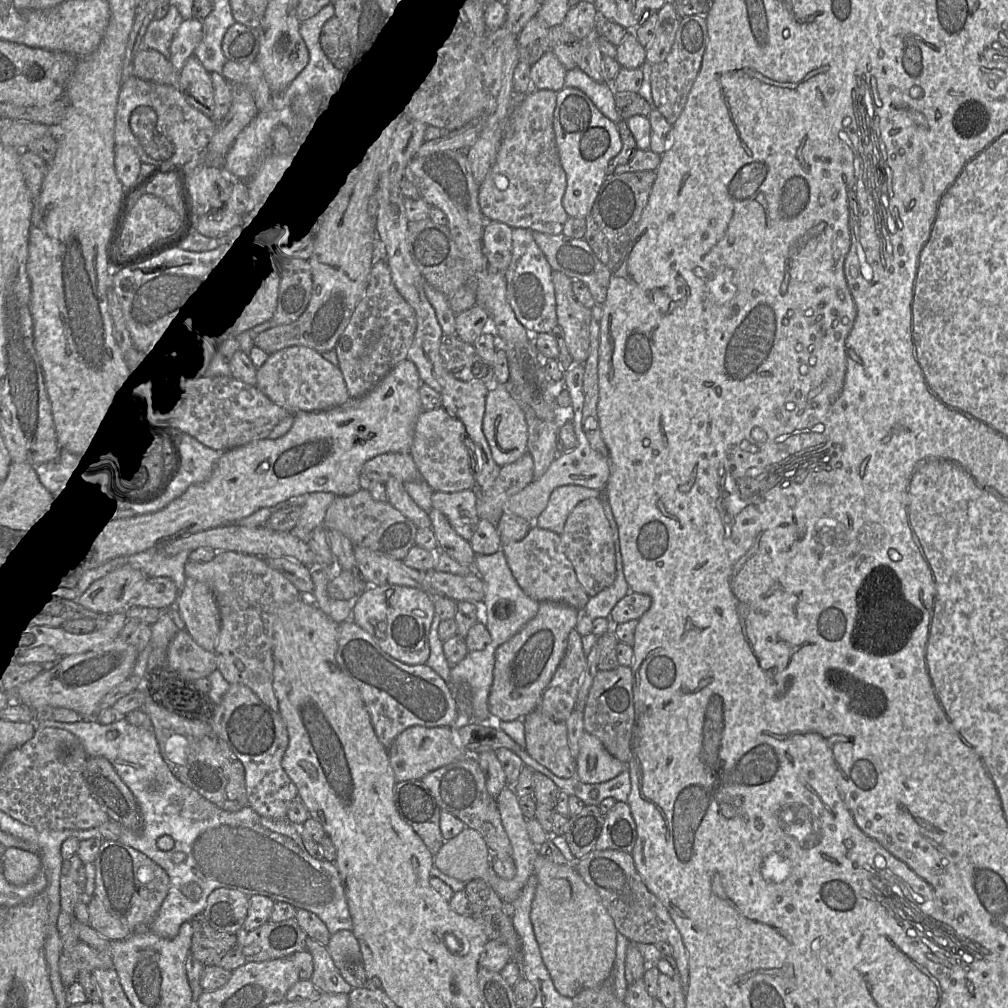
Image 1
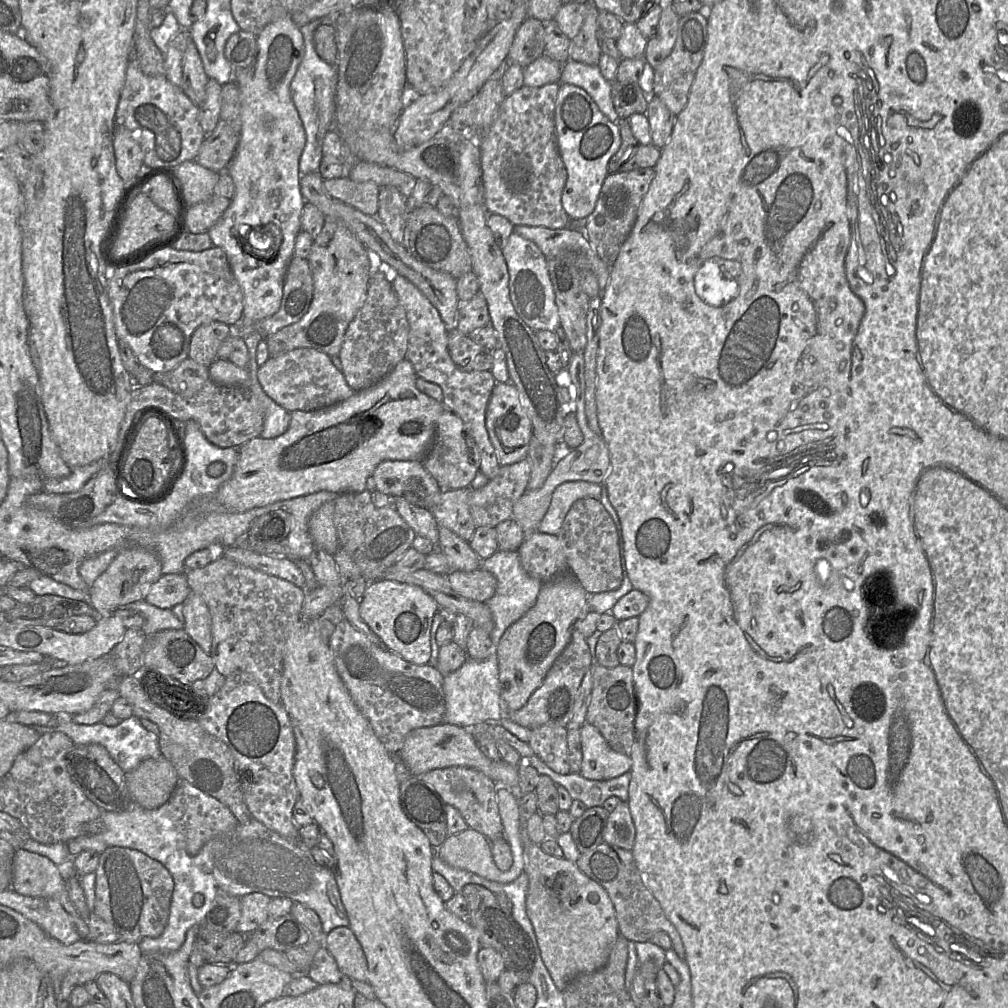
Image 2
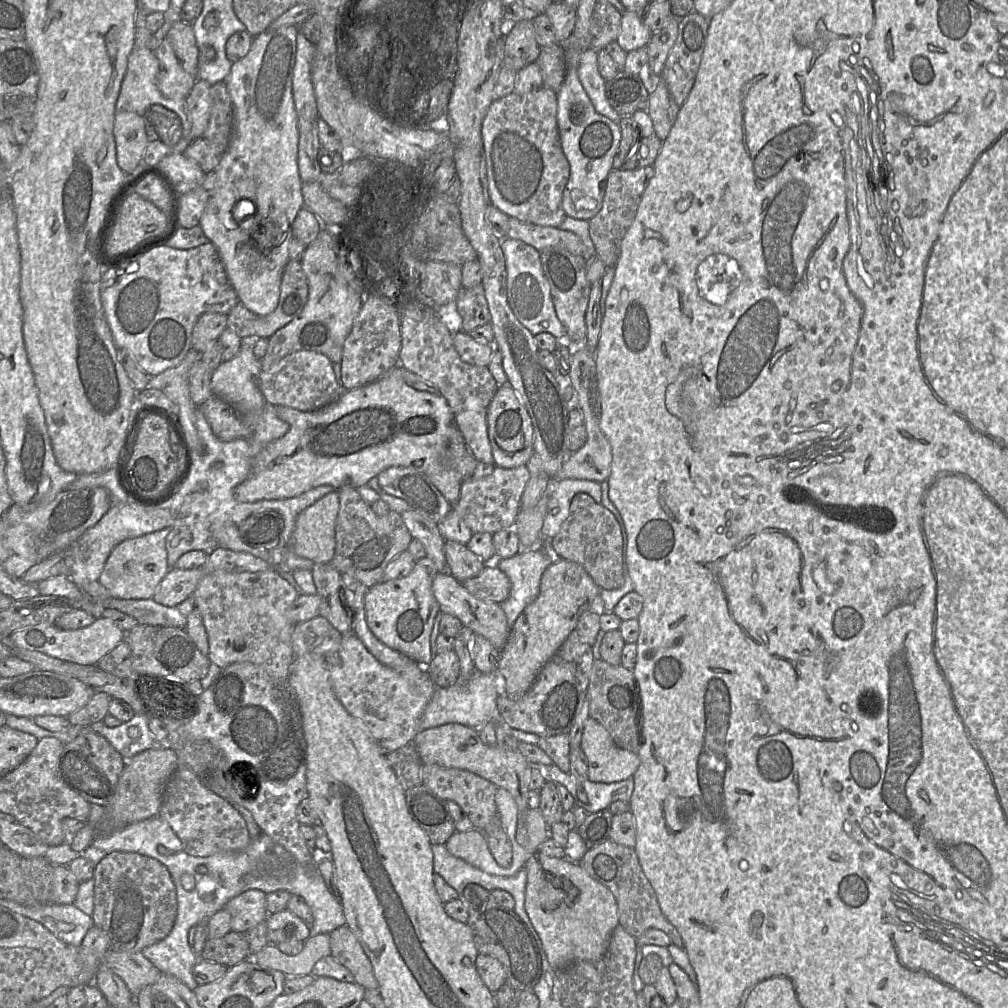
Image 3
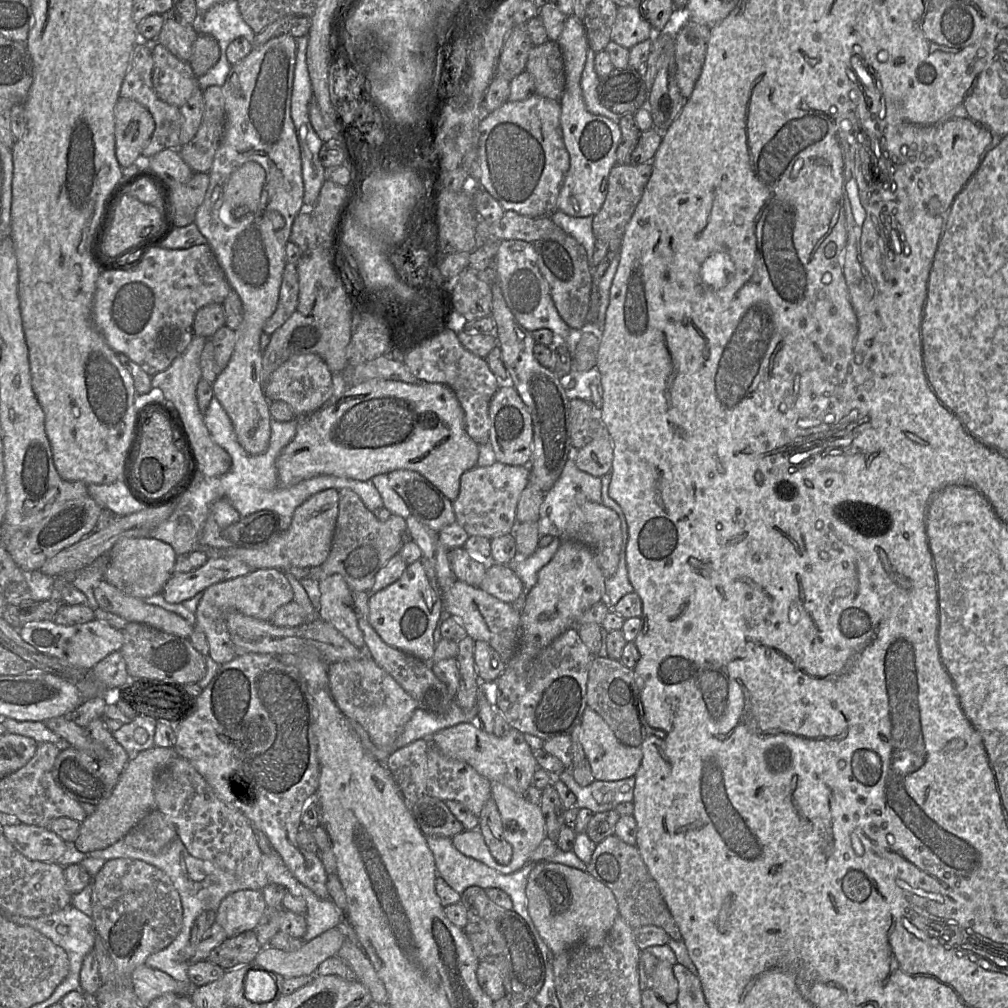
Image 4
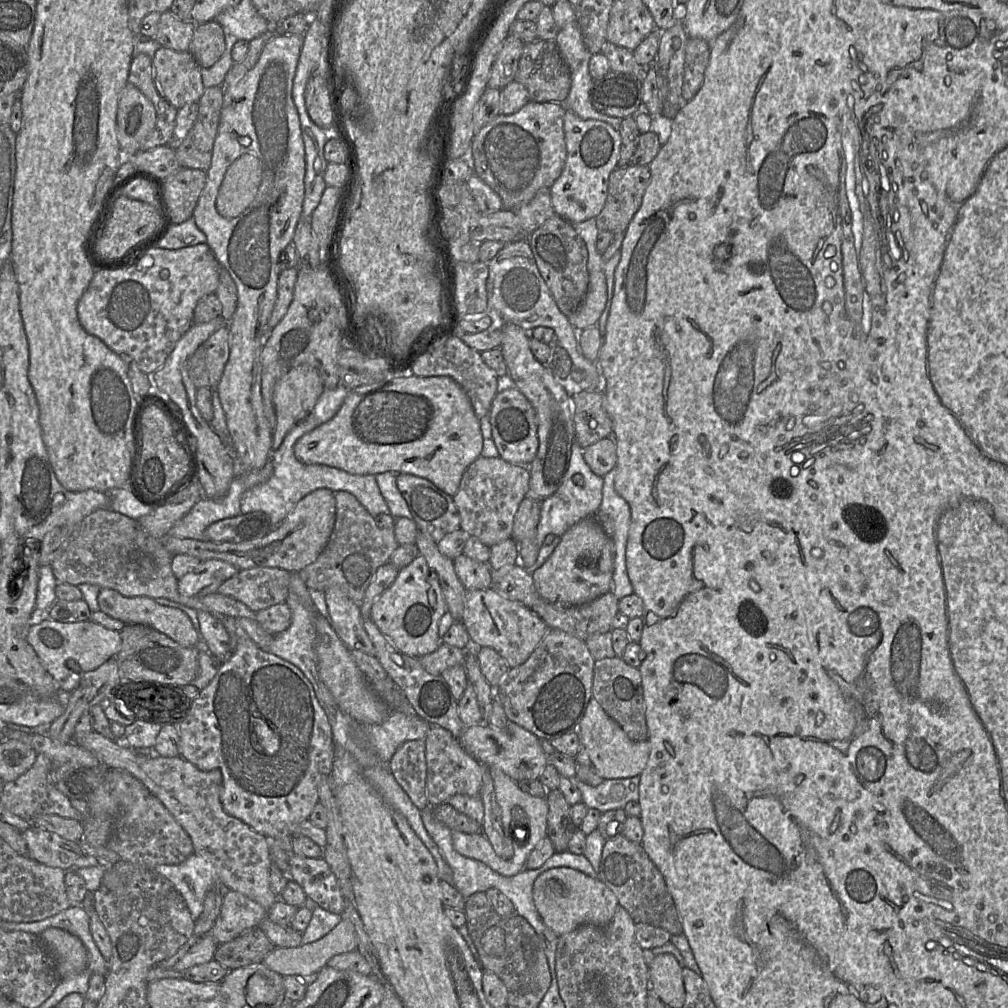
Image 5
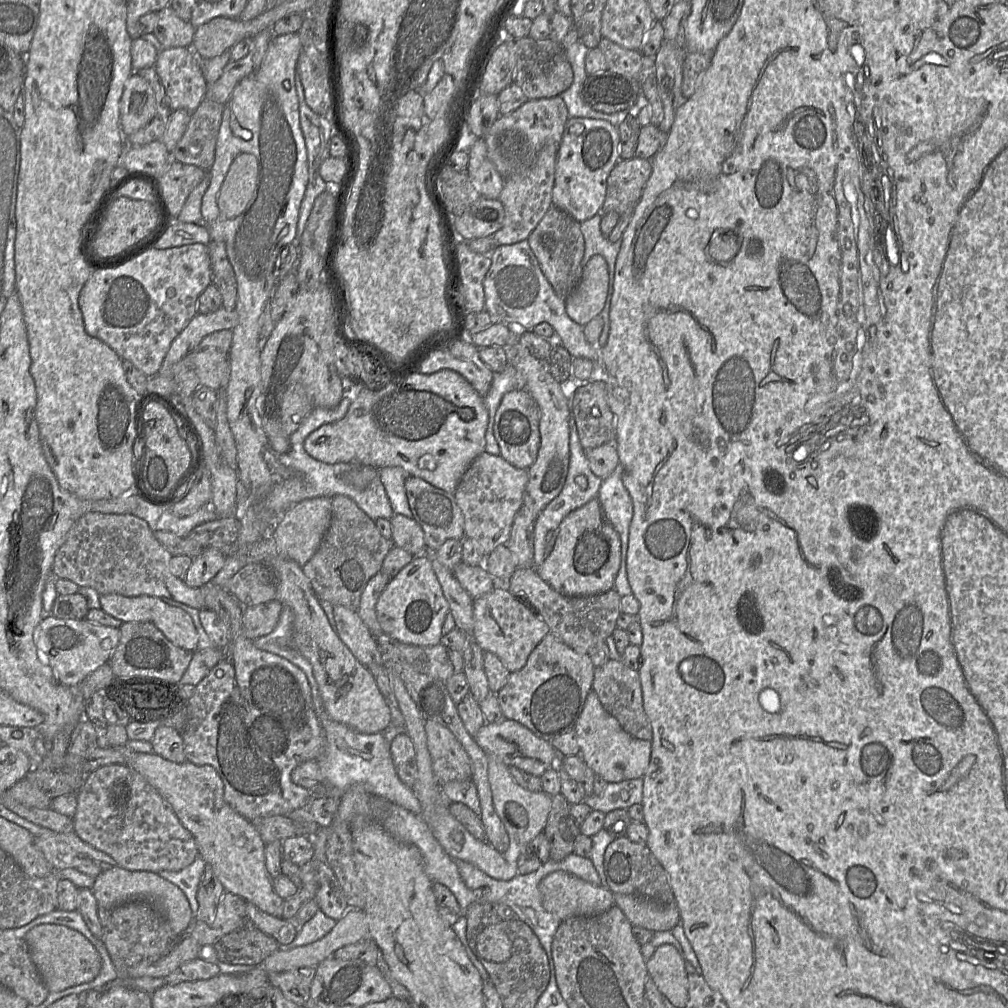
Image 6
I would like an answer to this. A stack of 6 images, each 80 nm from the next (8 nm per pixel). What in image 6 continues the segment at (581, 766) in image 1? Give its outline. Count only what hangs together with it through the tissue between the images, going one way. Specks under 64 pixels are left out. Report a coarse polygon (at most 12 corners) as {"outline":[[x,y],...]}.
{"outline":[[591,690],[580,756],[608,783],[643,778],[651,741],[626,733]]}

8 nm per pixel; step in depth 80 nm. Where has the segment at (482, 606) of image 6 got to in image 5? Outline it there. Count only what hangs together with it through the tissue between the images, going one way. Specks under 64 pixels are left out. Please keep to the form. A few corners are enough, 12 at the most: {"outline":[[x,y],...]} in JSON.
{"outline":[[493,588],[466,591],[460,622],[473,648],[510,668],[550,630]]}

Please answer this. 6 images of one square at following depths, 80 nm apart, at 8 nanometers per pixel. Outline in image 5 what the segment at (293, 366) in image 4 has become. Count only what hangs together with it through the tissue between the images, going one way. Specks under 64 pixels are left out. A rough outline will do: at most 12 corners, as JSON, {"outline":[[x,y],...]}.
{"outline":[[309,365],[292,368],[274,389],[272,440],[281,446],[324,390]]}

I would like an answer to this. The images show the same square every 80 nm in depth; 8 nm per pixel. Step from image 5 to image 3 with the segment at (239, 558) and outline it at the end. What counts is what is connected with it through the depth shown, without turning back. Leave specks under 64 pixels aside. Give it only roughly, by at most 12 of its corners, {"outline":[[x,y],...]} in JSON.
{"outline":[[339,492],[302,510],[289,548],[313,563],[335,549]]}

